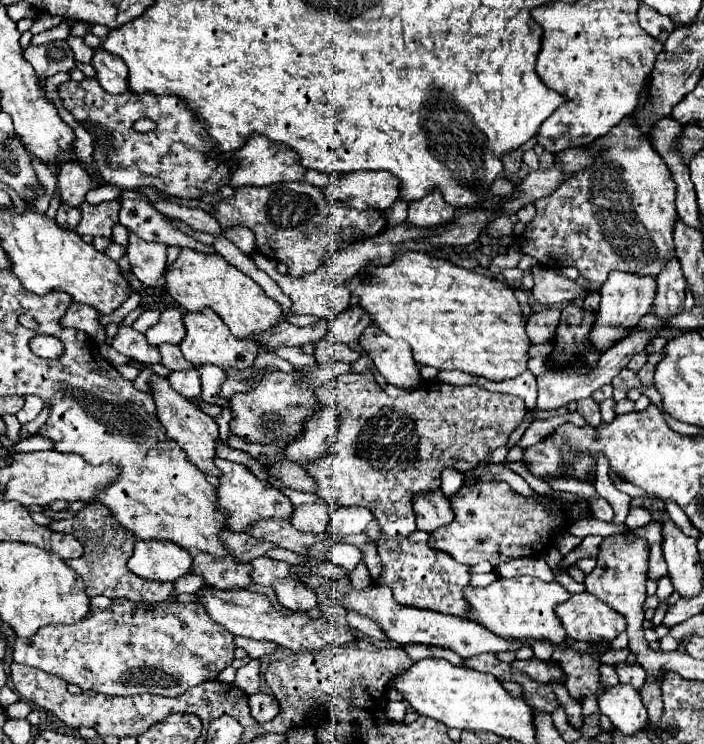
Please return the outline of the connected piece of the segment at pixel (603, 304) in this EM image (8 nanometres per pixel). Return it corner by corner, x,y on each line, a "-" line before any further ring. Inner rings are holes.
614,271
608,275
608,281
602,285
600,295
602,295
602,301
600,301
600,309
596,313
596,323
590,333
590,339
598,351
606,351
616,341
626,337
624,331
628,327
638,325
640,317
644,313
648,313
648,309
652,307
652,301
656,297
656,277
636,277
634,273

